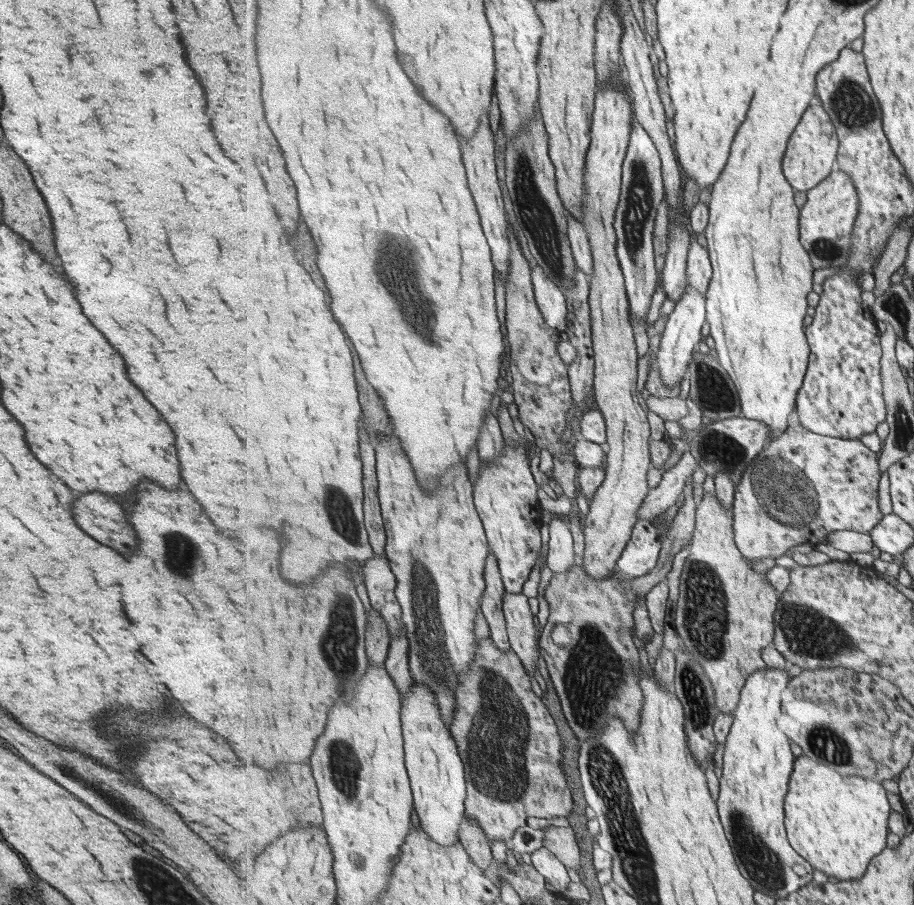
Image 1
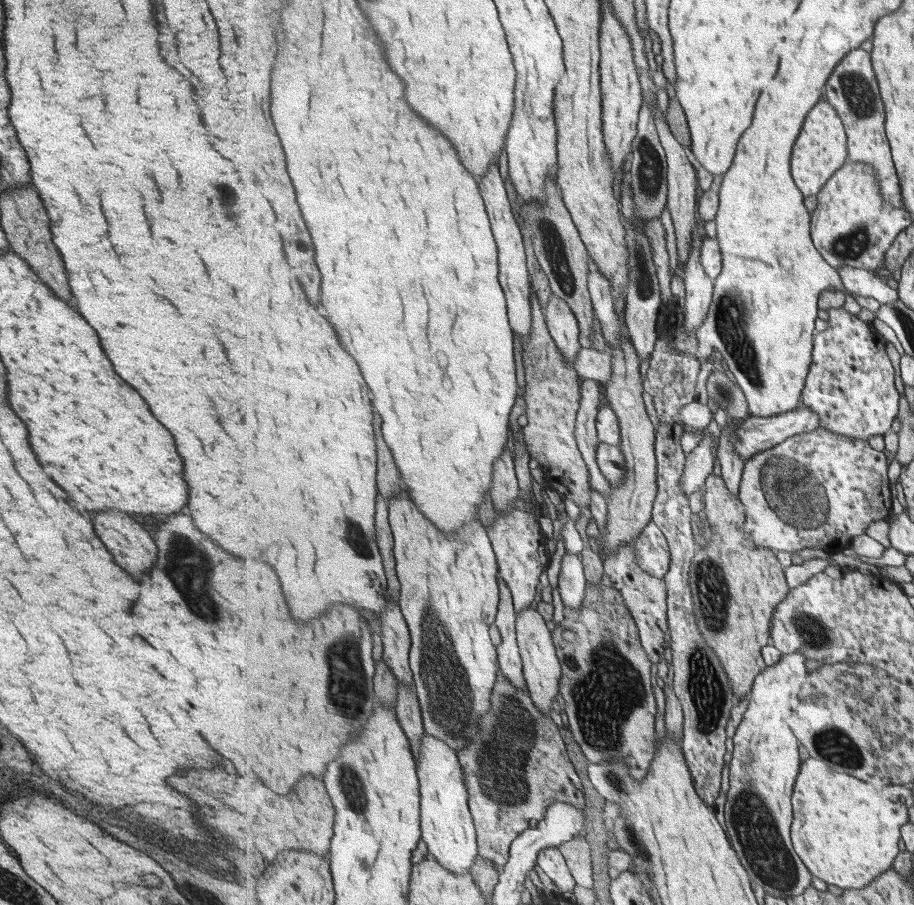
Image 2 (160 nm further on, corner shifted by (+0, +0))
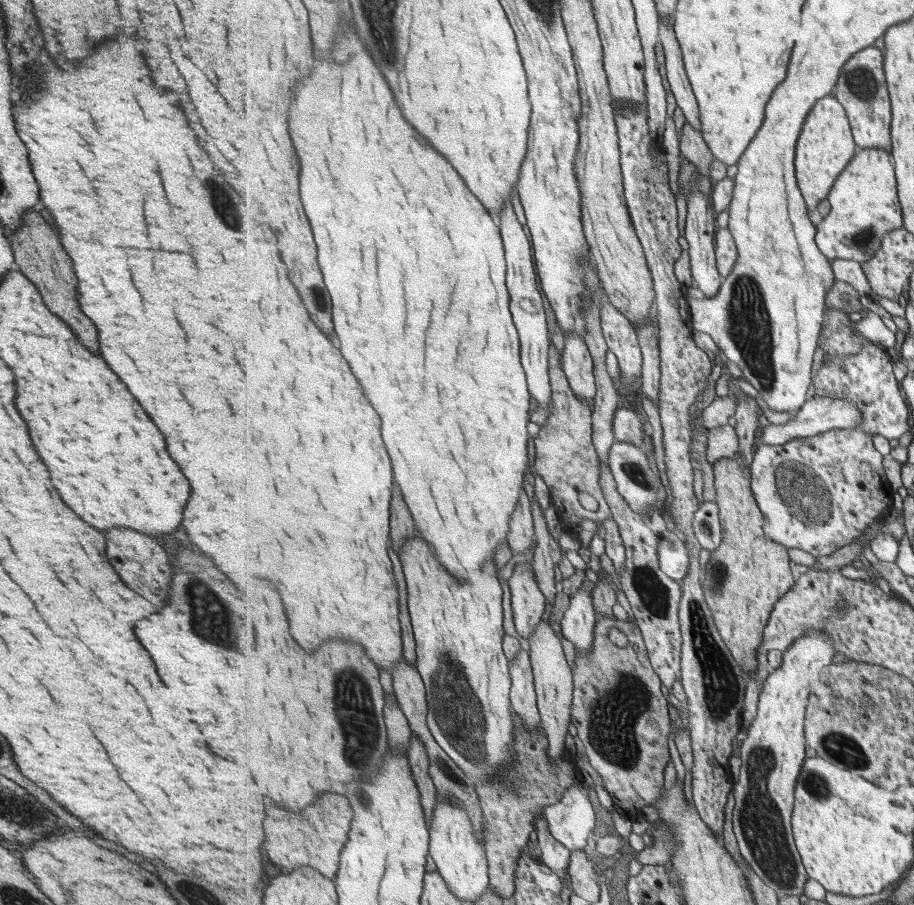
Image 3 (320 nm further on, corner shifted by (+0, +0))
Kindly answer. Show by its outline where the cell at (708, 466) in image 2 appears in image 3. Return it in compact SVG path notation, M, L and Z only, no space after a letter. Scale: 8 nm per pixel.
M727 424L708 430L707 461L713 465L722 458L732 457L740 451L739 436L735 426Z

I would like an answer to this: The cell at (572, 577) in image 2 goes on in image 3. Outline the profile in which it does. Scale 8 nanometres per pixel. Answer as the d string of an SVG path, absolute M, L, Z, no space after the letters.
M580 586L577 593L569 596L569 603L561 619L564 635L577 650L588 652L593 649L598 620L593 598Z

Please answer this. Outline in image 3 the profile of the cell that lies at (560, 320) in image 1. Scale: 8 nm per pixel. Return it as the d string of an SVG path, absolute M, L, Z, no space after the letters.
M564 332L565 345L562 367L575 395L593 408L597 397L594 358L584 338L574 332Z

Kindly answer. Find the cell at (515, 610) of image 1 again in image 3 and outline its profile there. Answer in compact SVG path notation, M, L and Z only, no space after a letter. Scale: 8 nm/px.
M542 621L534 635L528 639L529 652L534 666L535 686L538 692L538 709L542 716L542 728L550 740L550 758L562 758L568 751L565 740L569 734L569 724L573 723L574 672L565 658L563 644L550 623Z

